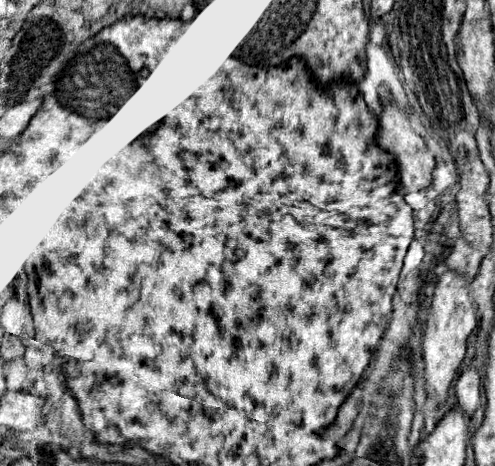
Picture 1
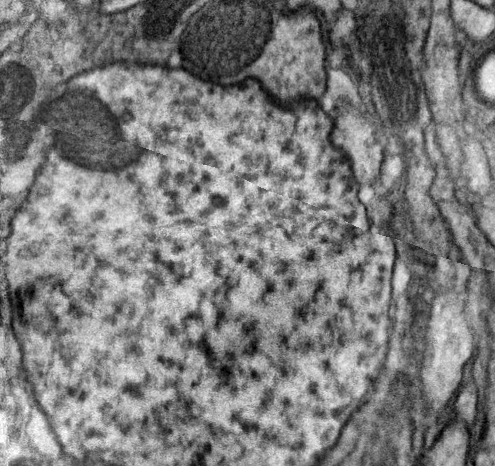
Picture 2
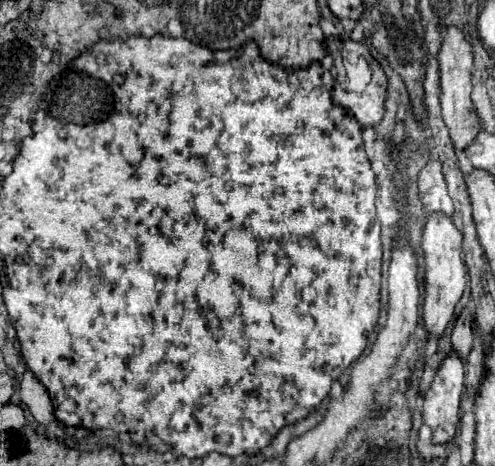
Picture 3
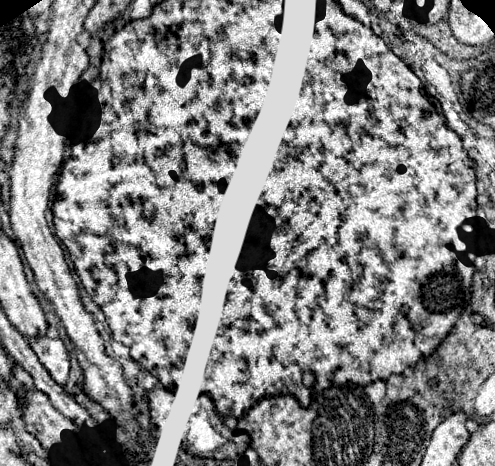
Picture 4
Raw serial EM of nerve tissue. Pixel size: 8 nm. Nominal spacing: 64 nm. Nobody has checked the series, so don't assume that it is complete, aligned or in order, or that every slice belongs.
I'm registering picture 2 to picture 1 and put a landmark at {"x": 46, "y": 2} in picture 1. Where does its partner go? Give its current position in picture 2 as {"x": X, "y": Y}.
{"x": 14, "y": 48}

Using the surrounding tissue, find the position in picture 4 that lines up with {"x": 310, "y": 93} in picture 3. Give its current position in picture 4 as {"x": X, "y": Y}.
{"x": 232, "y": 387}

